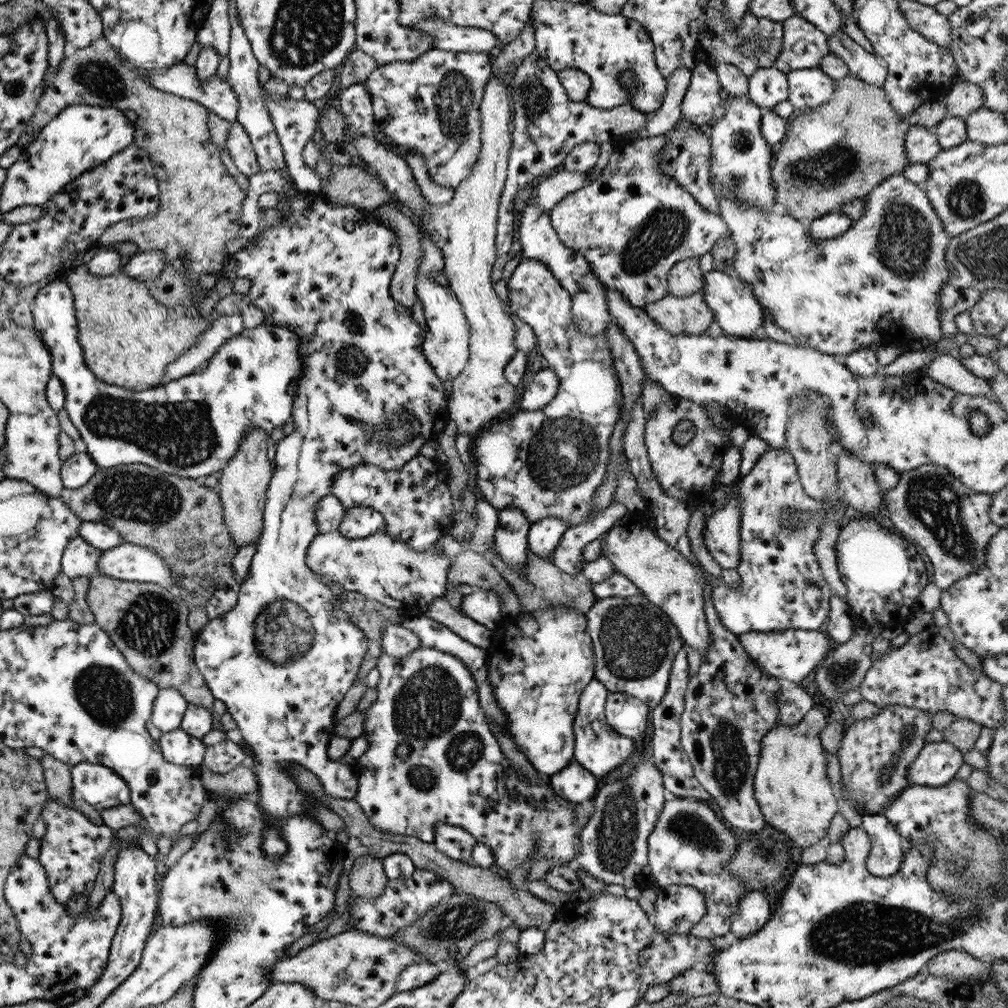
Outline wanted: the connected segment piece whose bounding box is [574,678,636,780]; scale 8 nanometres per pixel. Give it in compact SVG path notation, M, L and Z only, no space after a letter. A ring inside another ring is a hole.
M592 679L582 691L574 719L574 759L582 768L590 770L590 774L598 777L598 780L630 764L630 754L632 758L636 754L634 739L622 736L607 723L604 713L608 693L608 689L598 679Z

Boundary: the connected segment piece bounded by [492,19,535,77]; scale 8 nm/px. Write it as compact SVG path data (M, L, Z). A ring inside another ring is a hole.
M530 19L527 27L524 27L524 31L520 32L516 39L502 45L501 49L494 54L492 60L493 74L498 77L504 66L508 66L512 62L518 64L520 60L533 52L535 52L535 32L533 21Z

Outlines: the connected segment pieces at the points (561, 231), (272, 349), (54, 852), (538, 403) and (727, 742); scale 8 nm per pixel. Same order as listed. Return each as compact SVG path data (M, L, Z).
M664 135L633 139L620 150L614 150L597 179L566 194L550 212L552 227L566 248L582 255L602 284L618 289L628 303L638 308L669 294L668 273L675 264L688 258L700 258L711 252L716 241L731 237L721 215L706 211L680 183L660 171L658 154L664 150L666 142L668 137Z
M55 279L41 288L33 298L32 312L35 328L40 331L40 337L52 355L53 375L64 385L64 410L82 435L87 454L98 467L113 469L120 465L144 464L164 474L202 480L210 474L222 472L236 455L249 429L258 428L270 436L276 426L282 426L292 418L292 403L304 368L298 352L300 338L284 324L262 324L244 329L218 347L204 371L134 391L105 383L84 363L82 346L78 342L74 296L65 279Z
M46 800L44 808L42 808L41 816L46 824L46 834L41 839L40 854L38 860L42 863L46 871L48 882L56 901L66 906L73 894L89 895L94 888L94 882L100 870L100 861L104 859L104 855L108 849L112 847L120 850L120 840L115 835L115 830L109 826L96 825L90 821L82 812L76 808L66 808L64 804L56 802L56 800Z
M544 366L538 367L534 379L524 388L524 394L520 400L521 410L544 408L555 397L559 388L558 375Z
M703 569L700 576L704 577L704 610L712 646L702 656L698 673L687 684L680 721L681 744L719 816L734 831L738 828L758 834L768 826L754 796L755 772L762 750L760 742L778 723L776 692L784 683L762 671L748 651L744 651L740 637L720 623L712 603L712 589L716 584L708 579Z

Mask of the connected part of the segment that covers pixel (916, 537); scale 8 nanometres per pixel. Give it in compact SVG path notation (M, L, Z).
M923 465L898 476L898 485L888 491L882 491L882 496L887 516L902 532L902 537L910 540L930 560L934 572L932 580L941 591L950 588L960 578L969 576L986 565L988 542L1000 530L1000 526L990 520L990 495L969 490L956 476L951 476L946 468Z

